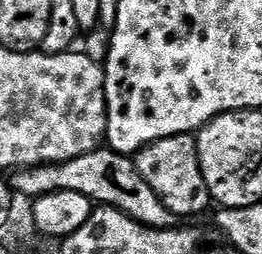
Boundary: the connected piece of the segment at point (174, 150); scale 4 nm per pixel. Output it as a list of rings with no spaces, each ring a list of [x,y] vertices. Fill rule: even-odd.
[[[178,134],[157,140],[134,155],[133,161],[145,184],[149,184],[149,188],[153,188],[153,192],[161,196],[165,208],[169,208],[176,219],[194,219],[191,218],[194,214],[199,214],[206,206],[212,205],[211,193],[205,184],[205,176],[202,175],[198,160],[198,144],[192,135]]]

